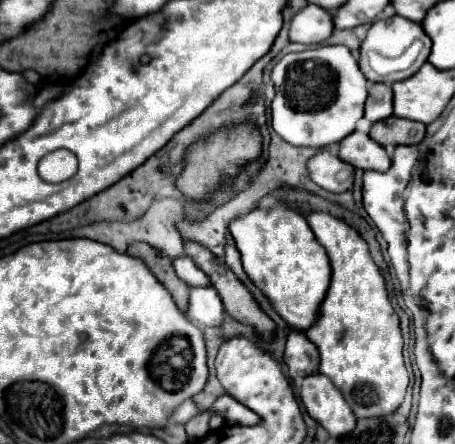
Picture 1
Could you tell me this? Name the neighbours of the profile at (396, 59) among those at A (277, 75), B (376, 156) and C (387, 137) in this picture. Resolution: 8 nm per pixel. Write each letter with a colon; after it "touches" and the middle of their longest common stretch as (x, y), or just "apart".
A: touches (362, 71)
B: apart
C: apart

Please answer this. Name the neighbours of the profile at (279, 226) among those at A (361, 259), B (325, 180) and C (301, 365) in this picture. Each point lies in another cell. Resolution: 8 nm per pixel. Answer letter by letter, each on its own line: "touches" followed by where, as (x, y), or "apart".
A: touches (330, 269)
B: apart
C: touches (297, 329)

